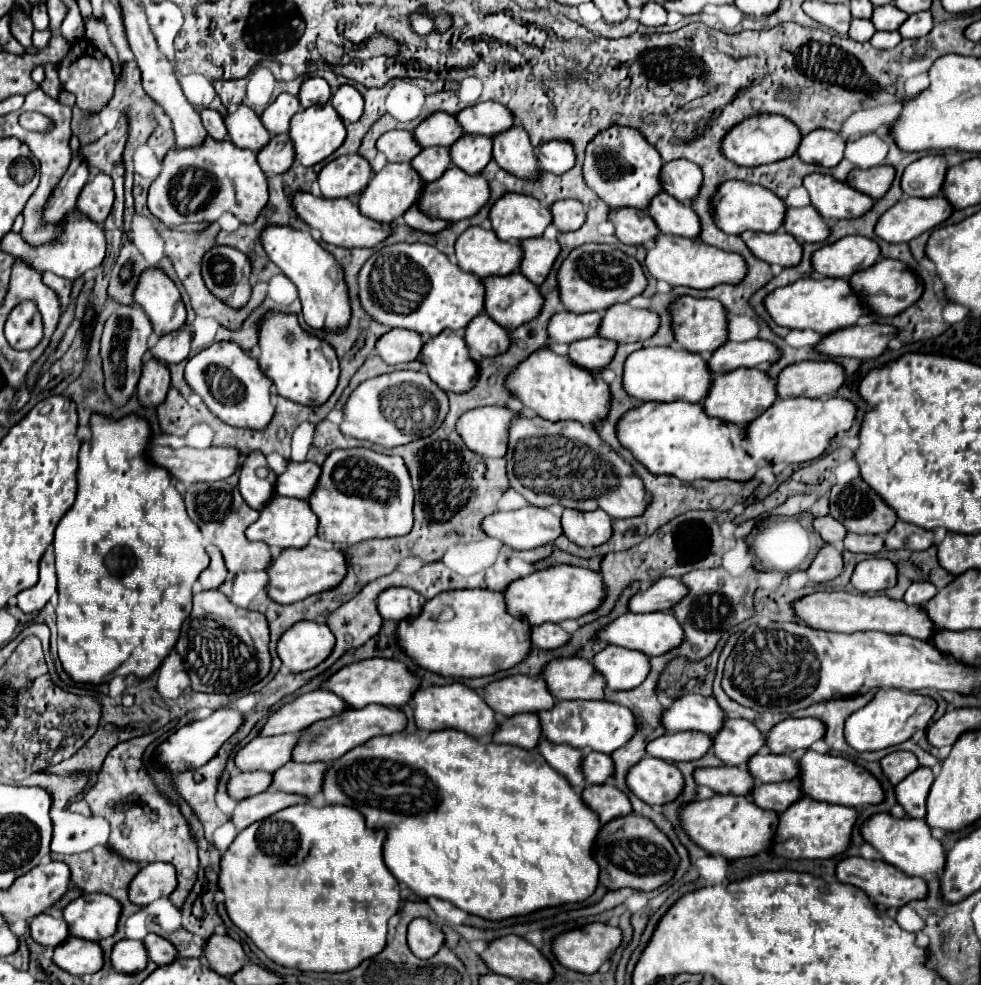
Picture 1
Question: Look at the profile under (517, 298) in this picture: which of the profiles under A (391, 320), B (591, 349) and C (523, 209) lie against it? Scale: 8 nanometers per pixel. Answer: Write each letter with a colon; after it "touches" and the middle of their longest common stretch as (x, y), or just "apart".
A: touches (484, 294)
B: apart
C: apart

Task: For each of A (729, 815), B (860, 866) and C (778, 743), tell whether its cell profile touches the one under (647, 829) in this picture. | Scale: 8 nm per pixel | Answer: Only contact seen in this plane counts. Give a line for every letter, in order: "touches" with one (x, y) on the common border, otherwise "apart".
A: apart
B: apart
C: apart

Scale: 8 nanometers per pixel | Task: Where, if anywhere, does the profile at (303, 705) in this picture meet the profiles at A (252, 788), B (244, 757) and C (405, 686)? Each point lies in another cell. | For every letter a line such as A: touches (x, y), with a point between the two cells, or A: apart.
A: apart
B: touches (277, 734)
C: touches (335, 695)

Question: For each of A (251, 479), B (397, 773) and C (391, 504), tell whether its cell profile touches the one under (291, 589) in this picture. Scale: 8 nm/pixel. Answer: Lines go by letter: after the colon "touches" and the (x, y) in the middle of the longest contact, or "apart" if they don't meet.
A: apart
B: apart
C: touches (327, 541)

